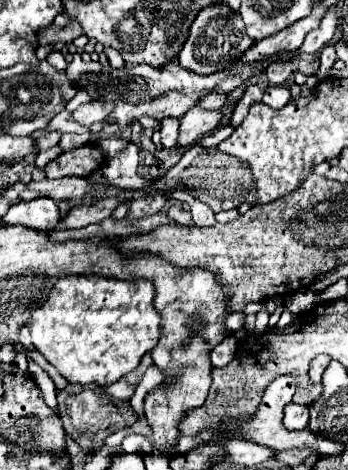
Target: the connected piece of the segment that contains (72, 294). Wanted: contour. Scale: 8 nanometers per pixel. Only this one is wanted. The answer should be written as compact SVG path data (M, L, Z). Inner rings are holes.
M99 274L85 276L65 276L51 290L49 300L37 308L29 318L29 330L33 346L51 362L67 382L75 384L99 384L109 386L123 378L127 372L139 366L145 352L151 352L161 338L161 316L153 306L155 286L151 280L117 280Z

